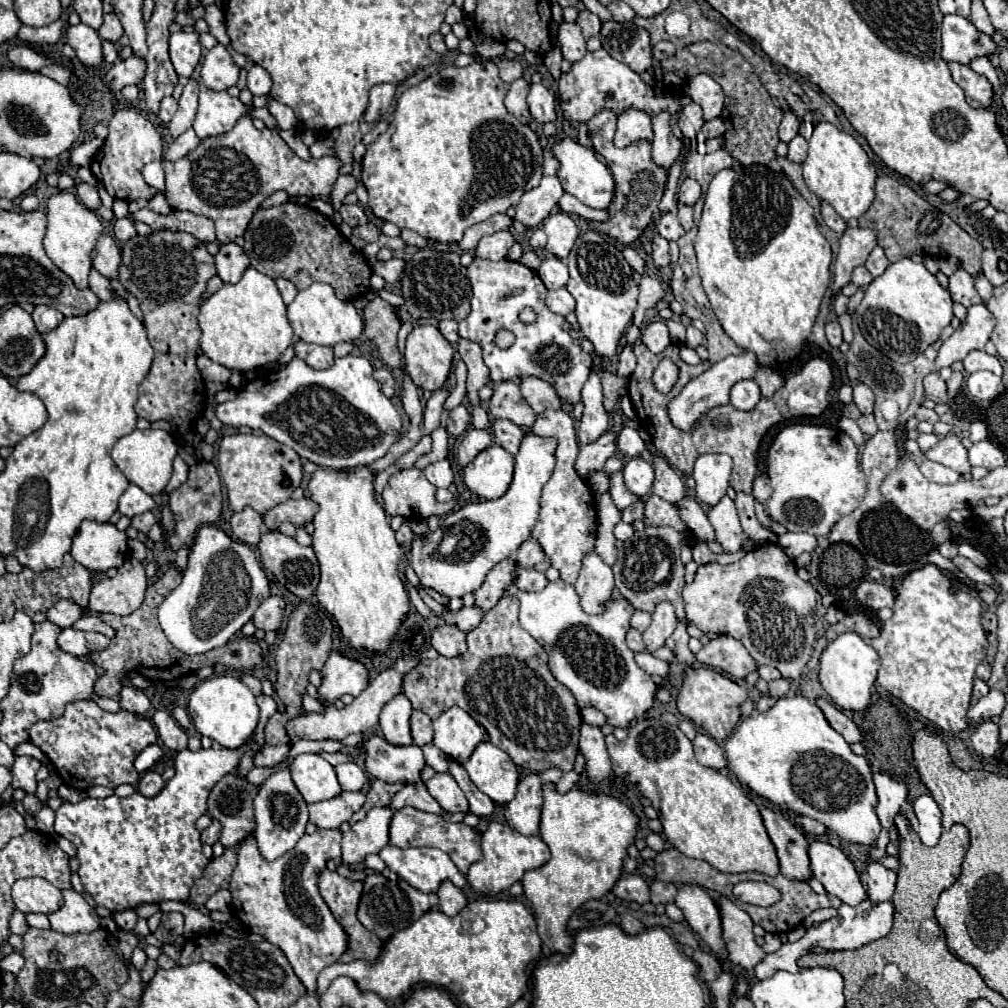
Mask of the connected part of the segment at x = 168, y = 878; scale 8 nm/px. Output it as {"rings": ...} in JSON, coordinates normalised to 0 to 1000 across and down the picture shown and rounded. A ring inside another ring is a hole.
{"rings":[[[247,733],[243,739],[235,743],[223,743],[211,739],[199,745],[178,745],[174,751],[174,771],[166,775],[162,785],[154,791],[142,791],[138,785],[120,793],[110,789],[106,793],[82,793],[74,799],[63,797],[55,805],[55,826],[68,832],[76,840],[78,852],[78,870],[82,880],[92,888],[94,896],[106,900],[110,906],[118,906],[124,902],[134,902],[138,896],[160,896],[160,894],[182,894],[188,890],[188,882],[193,872],[199,870],[207,852],[199,844],[197,824],[193,822],[193,814],[205,807],[205,791],[213,777],[231,765],[243,743],[251,747],[257,745],[253,733]]]}

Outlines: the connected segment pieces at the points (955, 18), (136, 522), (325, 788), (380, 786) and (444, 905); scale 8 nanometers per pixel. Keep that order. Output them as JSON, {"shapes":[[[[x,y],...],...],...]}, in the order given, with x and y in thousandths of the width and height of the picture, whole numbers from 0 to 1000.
{"shapes":[[[[938,15],[934,33],[934,57],[938,61],[961,64],[963,59],[971,55],[983,55],[989,51],[989,45],[983,41],[983,37],[969,31],[967,25],[953,15]]],[[[150,507],[140,509],[140,511],[136,511],[136,513],[130,515],[130,521],[132,521],[134,525],[138,525],[140,529],[146,529],[154,519],[156,519],[156,515],[154,515],[154,511],[152,511]]],[[[297,749],[289,757],[289,771],[305,797],[322,795],[338,787],[332,763],[316,749]]],[[[370,775],[368,781],[366,781],[366,785],[364,785],[364,795],[362,795],[362,799],[360,799],[354,807],[350,807],[348,816],[358,814],[358,813],[366,807],[368,801],[384,801],[384,799],[388,797],[390,789],[392,789],[398,781],[400,781],[400,779],[386,779],[386,777],[380,777],[380,775]]],[[[447,874],[438,876],[438,880],[434,884],[434,890],[436,890],[436,902],[441,908],[453,908],[463,898],[461,886],[455,880],[451,880]]]]}

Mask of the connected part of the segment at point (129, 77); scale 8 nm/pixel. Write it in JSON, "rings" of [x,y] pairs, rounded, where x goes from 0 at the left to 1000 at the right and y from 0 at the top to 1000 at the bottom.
{"rings":[[[130,55],[128,59],[120,59],[114,63],[106,72],[104,72],[104,82],[112,88],[118,90],[124,84],[138,84],[144,76],[144,59]]]}

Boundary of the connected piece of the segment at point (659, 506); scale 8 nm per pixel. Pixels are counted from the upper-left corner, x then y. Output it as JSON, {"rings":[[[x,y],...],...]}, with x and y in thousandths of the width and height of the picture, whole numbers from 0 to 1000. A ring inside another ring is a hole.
{"rings":[[[652,491],[640,493],[640,515],[642,521],[666,521],[670,525],[680,525],[678,517],[672,513],[670,501],[658,497]]]}

